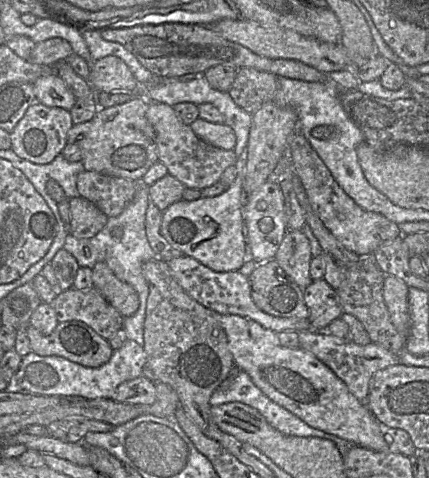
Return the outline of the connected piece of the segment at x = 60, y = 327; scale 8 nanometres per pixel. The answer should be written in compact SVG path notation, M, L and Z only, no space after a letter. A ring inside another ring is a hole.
M73 320L58 323L56 328L49 335L42 334L29 323L25 326L21 326L19 330L24 330L27 334L31 352L41 356L64 357L85 367L99 367L107 363L113 353L109 342L81 321Z

